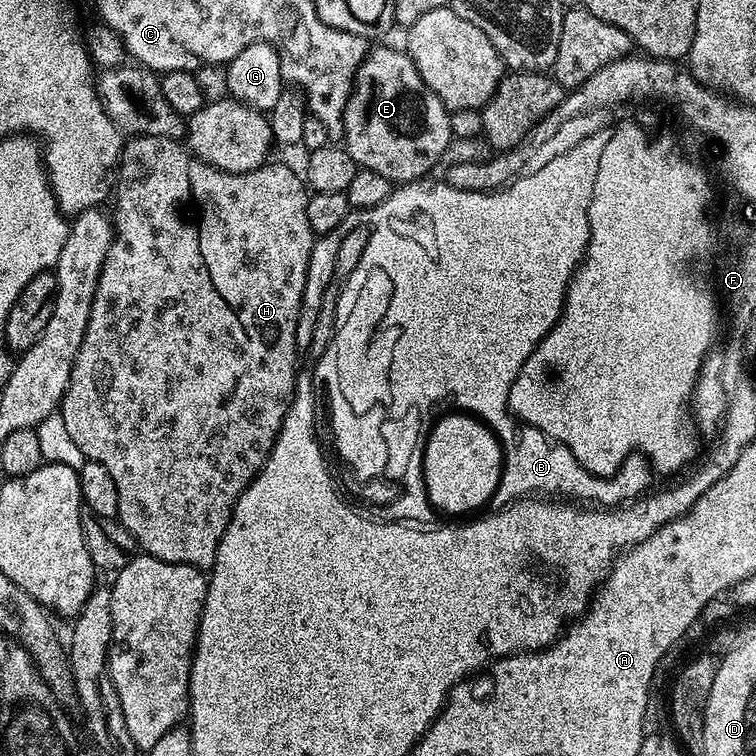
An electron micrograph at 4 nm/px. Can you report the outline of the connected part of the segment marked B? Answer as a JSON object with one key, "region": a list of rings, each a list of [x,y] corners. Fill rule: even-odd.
{"region":[[[525,427],[523,431],[524,437],[521,438],[520,445],[509,456],[507,453],[506,459],[503,461],[500,470],[500,481],[490,501],[493,509],[507,508],[508,505],[516,503],[517,500],[531,497],[533,494],[543,494],[548,498],[563,498],[568,502],[584,502],[580,500],[589,500],[592,506],[620,506],[636,498],[636,488],[640,488],[640,476],[649,476],[654,472],[651,463],[632,464],[632,468],[625,468],[621,464],[619,472],[611,478],[595,476],[590,470],[582,467],[578,462],[578,458],[574,458],[574,454],[566,445],[557,444],[556,441],[549,440],[537,428]]]}

